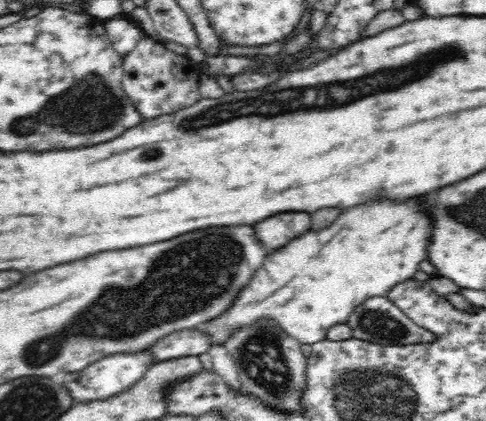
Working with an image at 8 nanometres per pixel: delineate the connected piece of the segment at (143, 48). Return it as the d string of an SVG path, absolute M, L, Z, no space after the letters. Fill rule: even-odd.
M147 35L141 38L135 49L123 57L123 90L135 104L143 119L175 113L195 105L201 99L197 83L199 73L189 55L178 55L165 48L162 42L155 42Z

